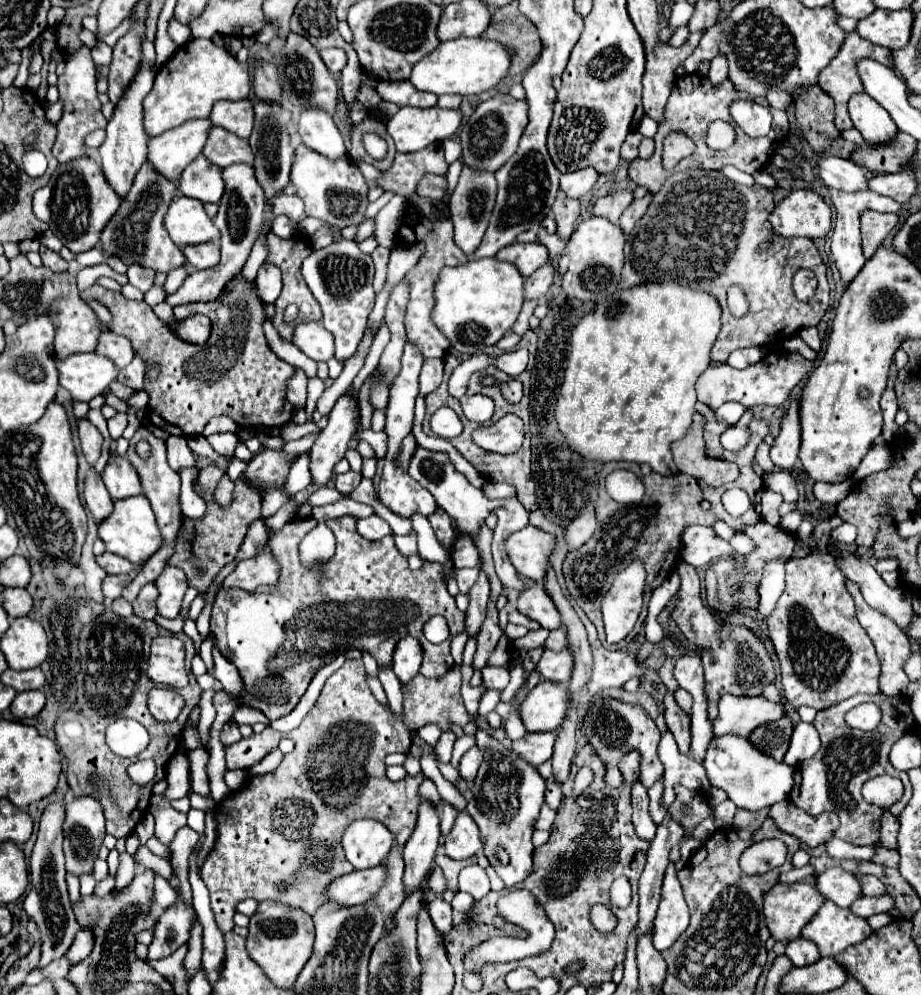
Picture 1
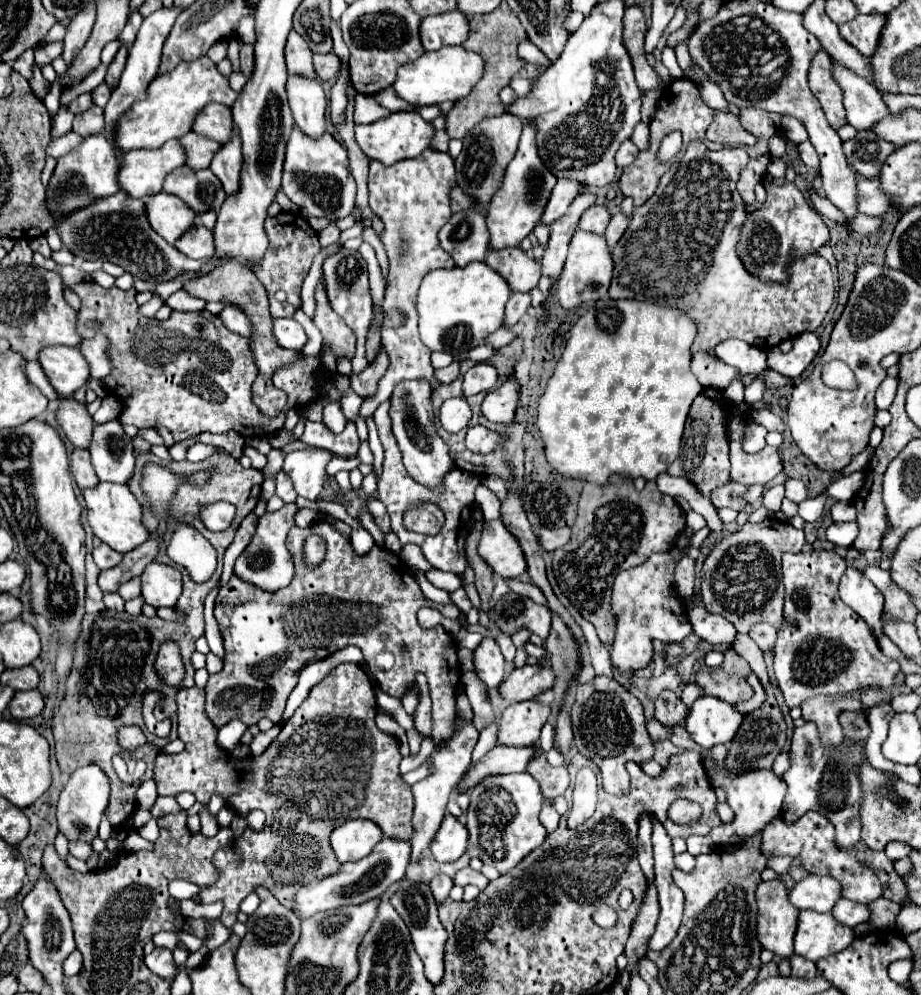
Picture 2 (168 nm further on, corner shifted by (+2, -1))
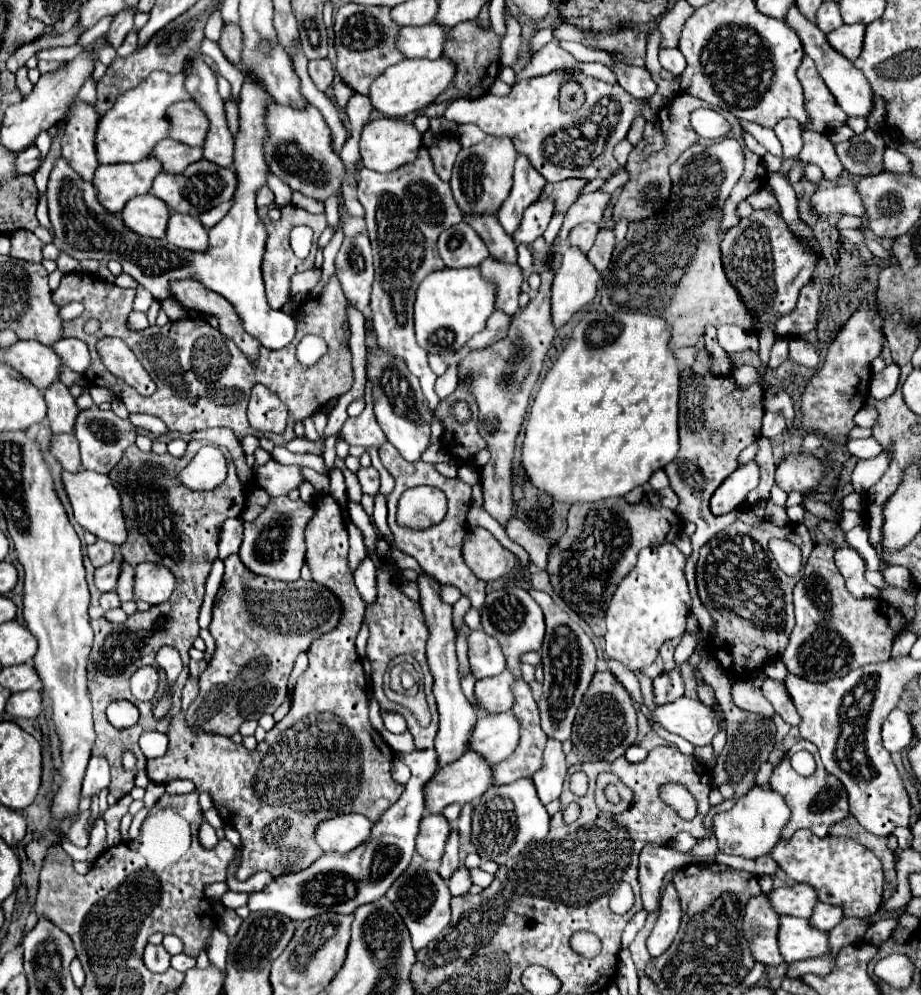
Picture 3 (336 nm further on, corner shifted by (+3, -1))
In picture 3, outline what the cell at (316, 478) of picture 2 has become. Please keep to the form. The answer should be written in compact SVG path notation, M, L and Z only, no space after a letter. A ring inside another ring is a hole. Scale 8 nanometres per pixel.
M268 461L256 473L258 485L268 491L272 497L288 495L292 489L298 489L304 483L300 465L282 465L278 461Z

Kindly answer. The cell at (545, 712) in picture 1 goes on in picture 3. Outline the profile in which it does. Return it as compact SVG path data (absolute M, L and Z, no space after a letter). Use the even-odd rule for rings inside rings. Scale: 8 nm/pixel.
M496 713L480 717L474 731L470 749L480 753L486 761L498 763L508 759L520 743L520 721L514 713Z

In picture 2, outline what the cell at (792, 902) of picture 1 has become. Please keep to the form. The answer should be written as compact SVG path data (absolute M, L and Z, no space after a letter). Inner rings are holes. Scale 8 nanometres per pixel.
M779 879L763 881L757 891L757 939L763 949L781 959L793 955L793 933L799 911L789 903L787 889Z

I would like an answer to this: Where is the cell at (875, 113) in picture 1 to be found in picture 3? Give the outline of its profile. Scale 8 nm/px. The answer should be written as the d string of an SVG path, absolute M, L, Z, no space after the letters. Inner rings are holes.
M792 7L788 11L784 21L788 21L788 25L792 25L792 29L796 29L800 33L800 39L802 39L802 45L804 45L804 53L814 59L820 77L824 79L824 83L828 85L828 89L836 97L836 101L842 107L842 111L848 117L868 117L868 113L874 109L874 93L872 93L868 81L864 81L864 75L860 73L860 69L856 69L854 63L848 57L842 57L836 49L832 49L832 45L828 45L828 41L826 41L826 35L816 25L812 25L804 17L800 17L796 7Z

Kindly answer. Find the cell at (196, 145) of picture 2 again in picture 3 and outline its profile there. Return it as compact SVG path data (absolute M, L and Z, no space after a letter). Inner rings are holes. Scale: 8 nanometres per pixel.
M164 139L156 145L156 149L150 155L154 155L162 163L162 171L182 173L188 165L202 159L202 151L204 151L202 147L192 147L180 141Z

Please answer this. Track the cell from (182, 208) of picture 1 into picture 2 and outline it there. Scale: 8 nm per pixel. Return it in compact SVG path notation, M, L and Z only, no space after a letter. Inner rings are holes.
M169 193L147 197L145 213L151 229L171 245L195 223L195 213L179 197L169 197Z

